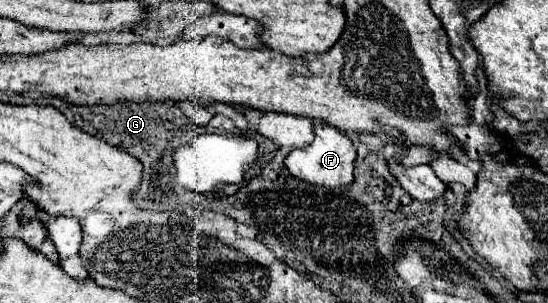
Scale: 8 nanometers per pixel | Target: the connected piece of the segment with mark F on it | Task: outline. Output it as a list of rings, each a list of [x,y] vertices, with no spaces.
[[[321,120],[313,122],[313,134],[315,134],[315,140],[307,148],[293,150],[285,158],[285,166],[289,168],[289,172],[295,178],[307,180],[309,184],[323,184],[327,188],[347,186],[353,180],[353,162],[357,158],[357,150],[353,146],[351,138],[345,132],[341,132]]]

